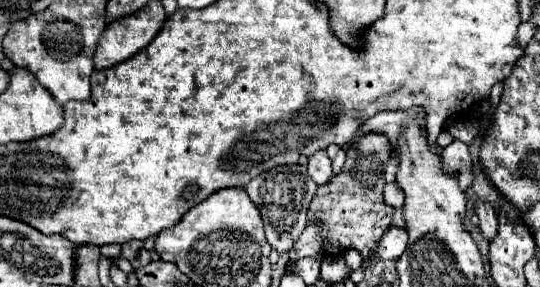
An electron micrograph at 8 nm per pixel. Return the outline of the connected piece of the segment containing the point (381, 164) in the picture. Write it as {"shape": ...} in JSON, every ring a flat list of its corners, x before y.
{"shape":[[363,134,363,138,359,138,359,148,357,142,355,146,351,146,351,150,347,150,347,160,343,170,331,178,327,184,317,186,315,198,311,200,309,206,309,222,311,220,321,220,323,228,325,228,325,240,335,248,339,248,339,252,347,250,347,248,357,248,361,252,363,258,367,258,371,254,371,250,375,248,379,236,383,234,383,230,389,226,391,218,393,218,393,206,385,204,383,198,383,188,385,188,385,164,391,158,391,142,387,136,383,134]]}

